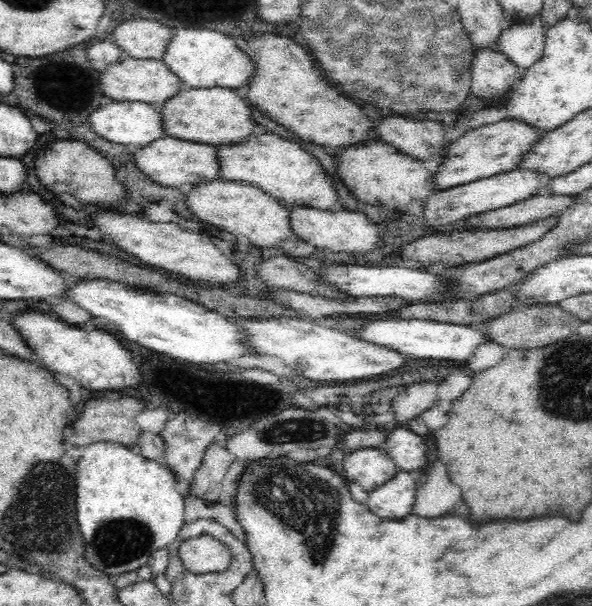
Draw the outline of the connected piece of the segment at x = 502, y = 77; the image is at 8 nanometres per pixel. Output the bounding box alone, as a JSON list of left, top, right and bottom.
[469,48,518,107]

